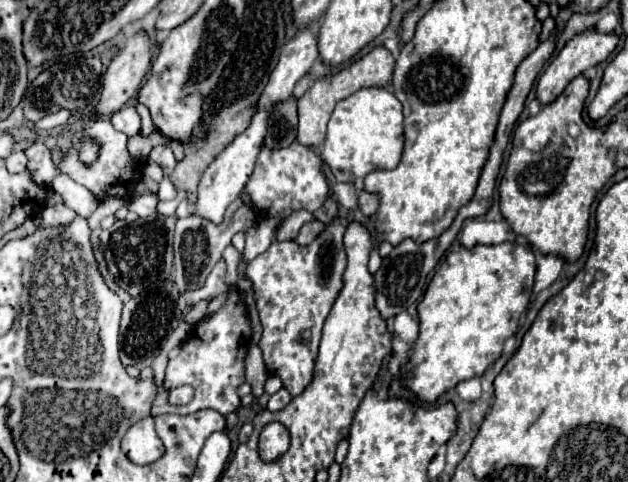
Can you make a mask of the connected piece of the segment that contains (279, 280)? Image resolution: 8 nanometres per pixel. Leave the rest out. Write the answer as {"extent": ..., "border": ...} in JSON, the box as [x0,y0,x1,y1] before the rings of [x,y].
{"extent":[244,220,346,396],"border":[[[334,220],[310,246],[296,242],[272,242],[270,248],[244,268],[244,278],[252,282],[252,292],[262,322],[260,350],[266,368],[276,374],[290,396],[306,390],[314,376],[314,362],[324,320],[342,288],[346,254],[342,246],[344,226]]]}

